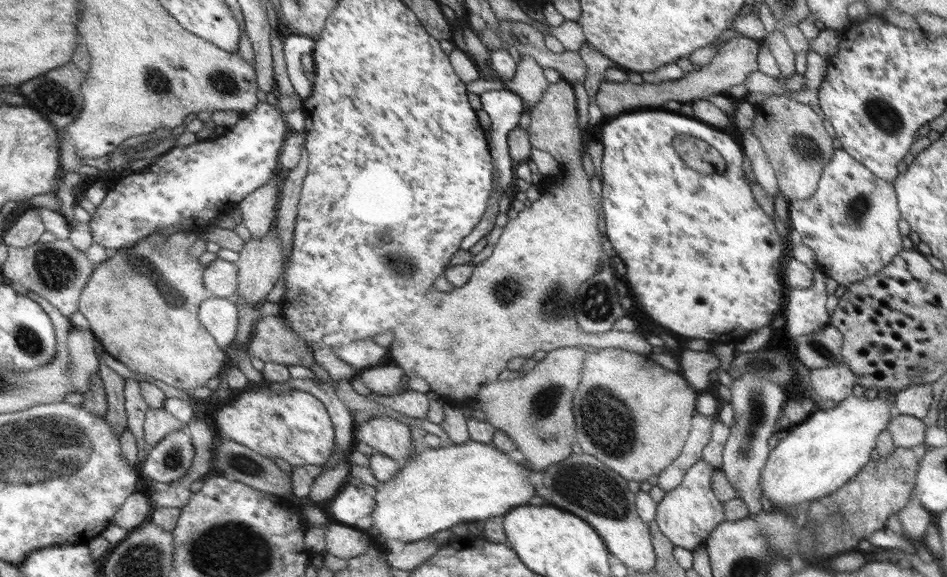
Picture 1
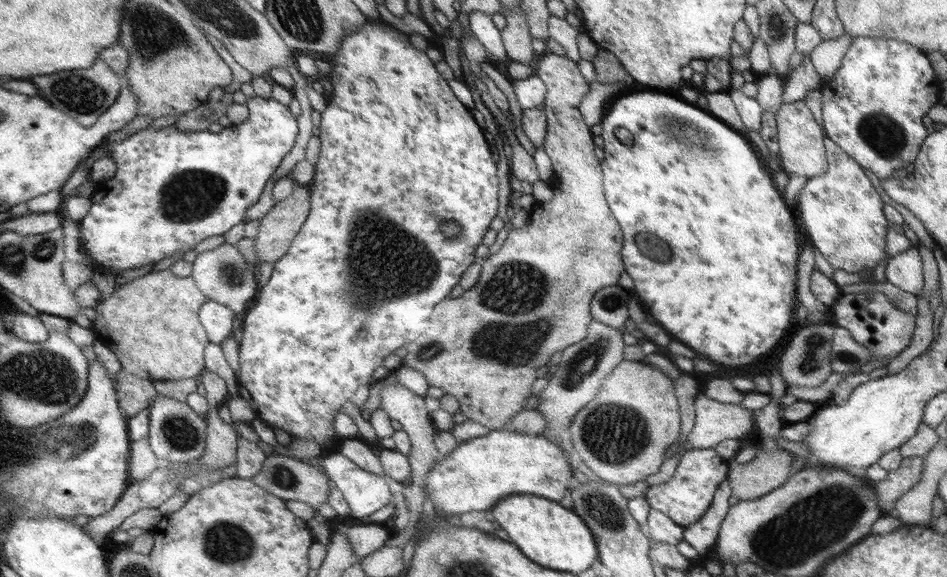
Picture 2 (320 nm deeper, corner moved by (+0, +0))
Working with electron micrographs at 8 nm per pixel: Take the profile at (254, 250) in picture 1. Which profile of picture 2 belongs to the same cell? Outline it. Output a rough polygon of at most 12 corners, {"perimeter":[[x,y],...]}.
{"perimeter":[[300,185],[259,220],[257,263],[277,262],[310,214]]}

